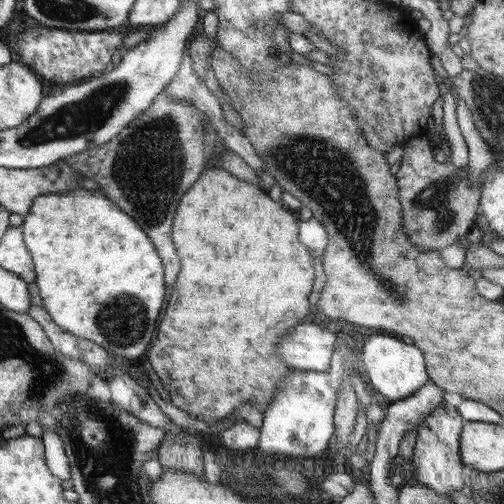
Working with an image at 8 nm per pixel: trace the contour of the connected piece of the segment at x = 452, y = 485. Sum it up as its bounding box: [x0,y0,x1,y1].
[411,400,465,499]

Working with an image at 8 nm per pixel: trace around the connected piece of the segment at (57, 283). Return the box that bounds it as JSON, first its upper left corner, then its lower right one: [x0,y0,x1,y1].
[21,188,166,359]

